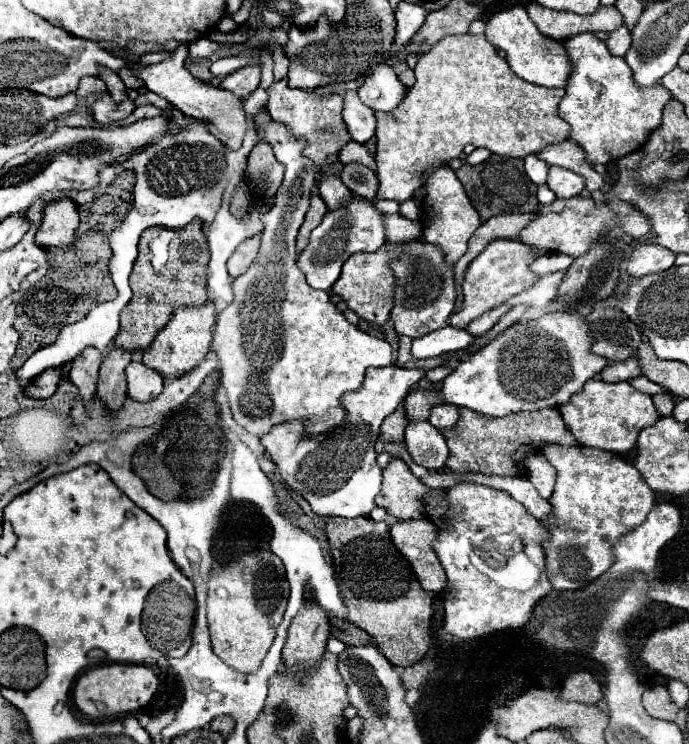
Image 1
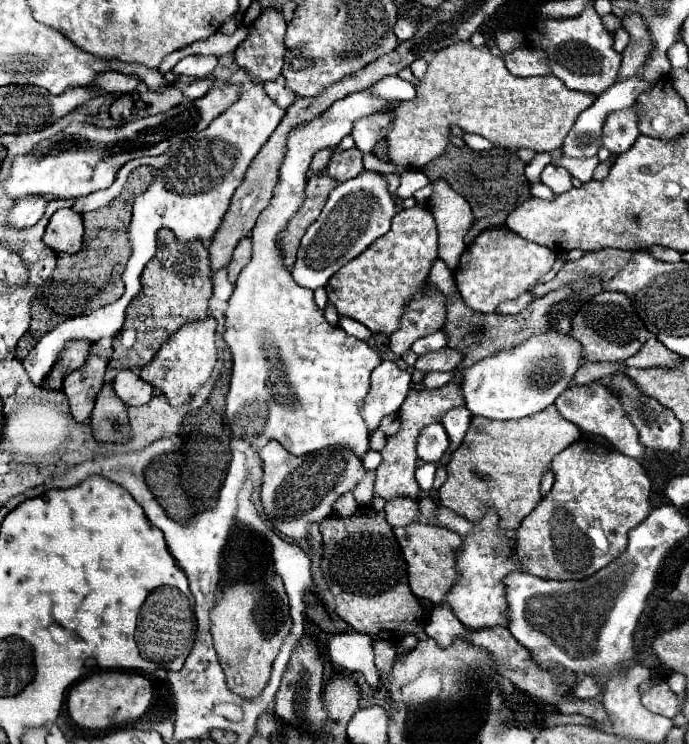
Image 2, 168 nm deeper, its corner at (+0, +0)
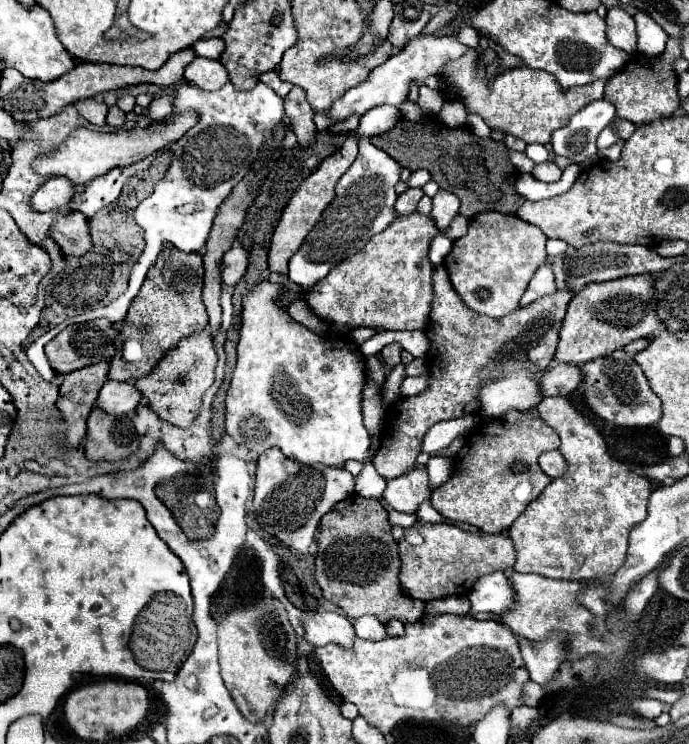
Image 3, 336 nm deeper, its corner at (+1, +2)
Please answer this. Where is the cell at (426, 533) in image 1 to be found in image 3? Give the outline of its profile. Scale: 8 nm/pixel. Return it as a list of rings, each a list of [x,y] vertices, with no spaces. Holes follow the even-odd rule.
[[[418,522],[406,528],[402,540],[398,542],[398,552],[402,558],[400,582],[412,598],[418,598],[422,602],[444,596],[468,594],[468,590],[480,576],[496,570],[508,570],[514,566],[516,560],[516,552],[508,536],[502,534],[476,536],[448,522],[440,524]]]

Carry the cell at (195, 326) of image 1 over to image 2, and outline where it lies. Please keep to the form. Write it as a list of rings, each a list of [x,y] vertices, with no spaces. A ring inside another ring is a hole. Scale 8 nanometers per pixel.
[[[215,318],[189,322],[179,332],[175,332],[165,346],[157,352],[157,356],[141,368],[141,380],[149,382],[153,388],[157,388],[163,396],[167,396],[169,404],[181,406],[193,398],[199,388],[209,380],[215,362],[217,362],[217,348],[215,348]]]

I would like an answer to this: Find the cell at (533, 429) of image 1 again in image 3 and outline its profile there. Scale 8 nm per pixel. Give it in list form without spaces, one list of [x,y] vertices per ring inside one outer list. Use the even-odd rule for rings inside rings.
[[[538,410],[524,412],[518,424],[508,424],[502,418],[480,422],[466,438],[460,454],[454,458],[452,478],[436,488],[430,496],[432,506],[454,524],[478,526],[486,534],[502,534],[524,512],[524,508],[540,496],[552,482],[540,466],[538,456],[548,450],[558,450],[560,436],[546,426]]]

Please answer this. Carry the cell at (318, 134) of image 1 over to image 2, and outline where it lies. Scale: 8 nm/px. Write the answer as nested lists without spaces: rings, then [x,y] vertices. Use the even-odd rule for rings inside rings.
[[[277,76],[273,82],[265,82],[265,92],[281,106],[281,108],[289,108],[295,100],[295,94],[285,86],[285,78]]]

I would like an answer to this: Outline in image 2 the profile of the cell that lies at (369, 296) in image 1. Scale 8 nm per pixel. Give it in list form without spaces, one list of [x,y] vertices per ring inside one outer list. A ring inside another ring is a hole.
[[[417,204],[409,210],[399,210],[393,218],[391,230],[385,236],[381,236],[381,240],[373,242],[361,256],[357,256],[357,260],[351,260],[349,264],[345,264],[345,268],[341,268],[341,272],[337,272],[337,276],[333,276],[333,280],[329,280],[325,290],[329,294],[329,302],[337,308],[339,316],[347,316],[347,318],[353,318],[353,320],[365,324],[373,334],[381,334],[381,332],[393,334],[399,328],[403,308],[417,294],[423,292],[425,280],[427,280],[429,270],[435,260],[437,260],[435,220],[433,220],[433,214],[425,206]]]

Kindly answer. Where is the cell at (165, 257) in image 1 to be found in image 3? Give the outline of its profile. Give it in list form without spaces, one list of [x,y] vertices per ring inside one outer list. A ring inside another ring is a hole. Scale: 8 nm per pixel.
[[[174,246],[160,252],[158,260],[148,270],[140,294],[132,300],[132,306],[120,328],[120,336],[114,340],[116,354],[110,360],[108,378],[118,382],[134,382],[136,378],[146,376],[156,362],[176,342],[180,342],[180,338],[208,326],[208,314],[202,304],[202,276],[204,270],[200,254],[186,254]]]

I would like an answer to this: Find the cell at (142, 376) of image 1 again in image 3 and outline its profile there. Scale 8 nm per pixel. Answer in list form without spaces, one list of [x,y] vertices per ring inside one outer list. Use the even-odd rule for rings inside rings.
[[[106,380],[98,396],[98,406],[102,410],[108,410],[110,414],[122,416],[134,412],[134,408],[140,404],[140,398],[142,394],[136,390],[134,384]]]

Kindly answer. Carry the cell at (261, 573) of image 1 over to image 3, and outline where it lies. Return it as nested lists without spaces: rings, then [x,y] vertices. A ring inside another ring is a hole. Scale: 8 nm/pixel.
[[[270,596],[262,598],[254,606],[232,610],[218,624],[218,650],[222,678],[238,710],[250,722],[262,720],[292,684],[298,664],[296,632],[282,602]]]

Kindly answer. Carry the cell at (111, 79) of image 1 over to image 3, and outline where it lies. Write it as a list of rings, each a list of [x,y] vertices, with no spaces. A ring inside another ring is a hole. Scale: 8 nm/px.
[[[112,106],[112,108],[108,110],[106,124],[108,124],[110,128],[120,128],[124,122],[126,122],[126,114],[124,114],[118,106]]]

